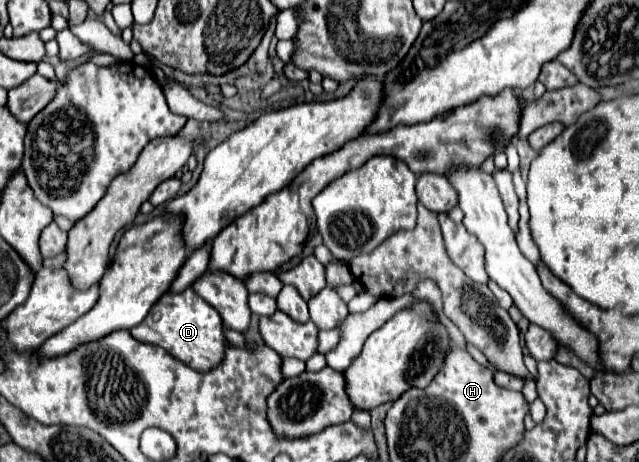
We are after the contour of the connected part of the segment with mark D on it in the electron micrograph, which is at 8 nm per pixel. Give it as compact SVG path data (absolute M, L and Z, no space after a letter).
M186 288L184 292L166 292L148 312L148 316L134 328L130 328L130 334L142 342L164 348L170 356L178 358L186 366L206 372L222 362L226 338L222 334L222 320L218 312L206 304L192 288Z

